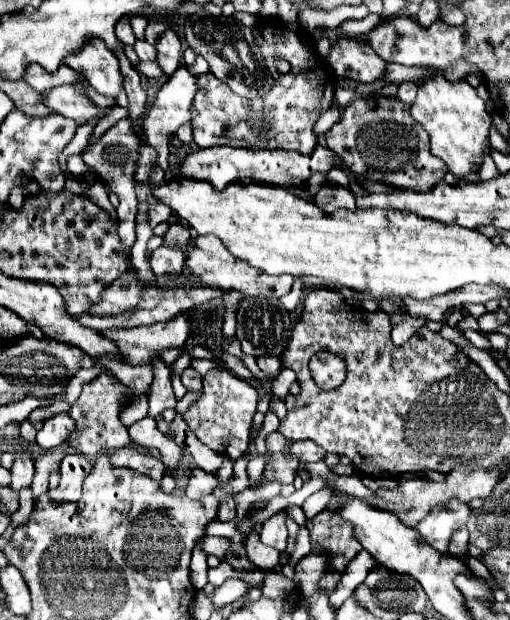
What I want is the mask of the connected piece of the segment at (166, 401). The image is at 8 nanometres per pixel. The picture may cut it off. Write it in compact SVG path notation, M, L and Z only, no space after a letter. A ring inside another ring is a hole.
M155 362L155 370L153 370L153 388L149 394L149 416L157 416L163 414L163 410L167 408L175 408L177 400L171 388L171 380L169 380L169 368L161 362Z

